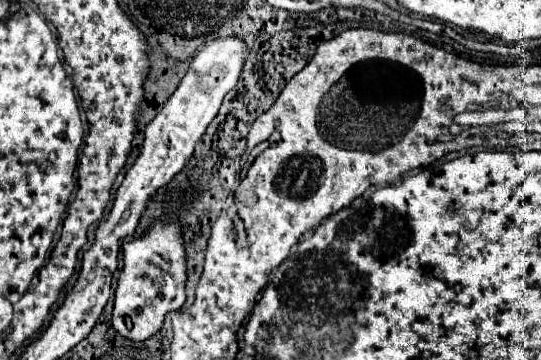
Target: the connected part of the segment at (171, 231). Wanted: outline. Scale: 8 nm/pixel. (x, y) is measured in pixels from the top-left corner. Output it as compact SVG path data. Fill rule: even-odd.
M177 221L155 223L141 239L123 245L123 271L119 275L113 307L113 327L119 335L131 341L153 337L167 313L179 311L185 303L185 249Z

